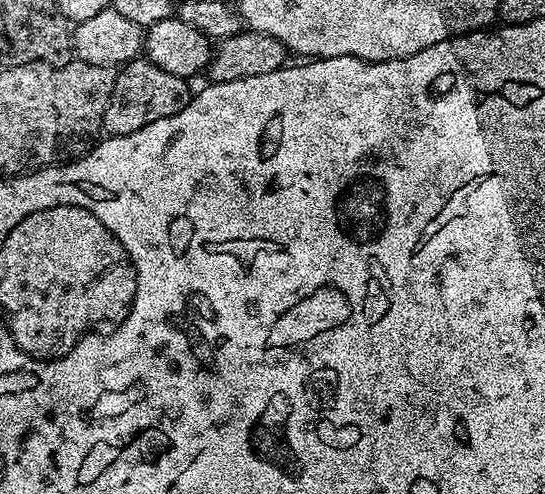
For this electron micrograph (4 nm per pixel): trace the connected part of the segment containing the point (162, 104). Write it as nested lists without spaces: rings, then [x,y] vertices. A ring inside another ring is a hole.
[[[147,58],[128,61],[116,72],[114,90],[110,90],[110,102],[106,102],[103,131],[108,136],[134,134],[134,130],[142,130],[142,126],[150,126],[150,122],[158,122],[158,118],[170,118],[178,114],[192,101],[193,89],[188,89],[189,81],[178,74],[170,74],[170,70],[162,70],[162,66],[154,66]]]

